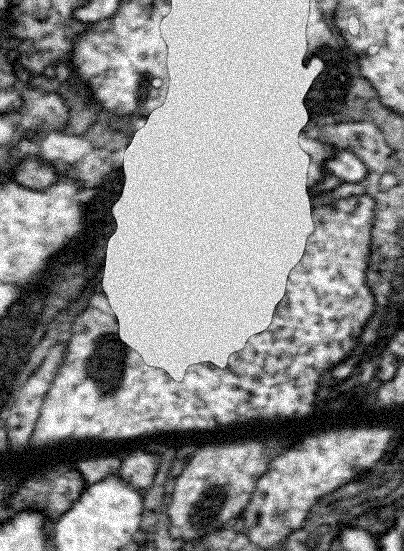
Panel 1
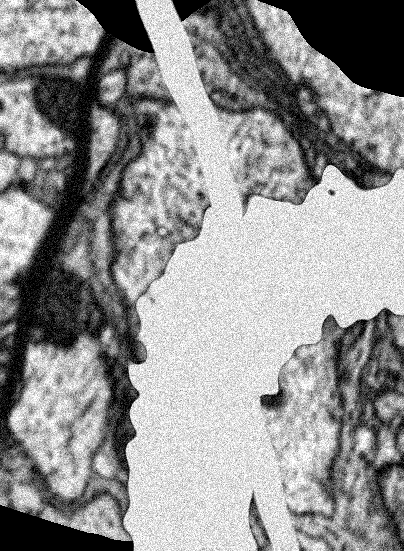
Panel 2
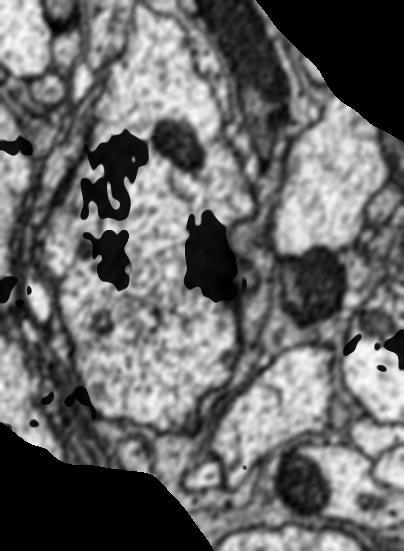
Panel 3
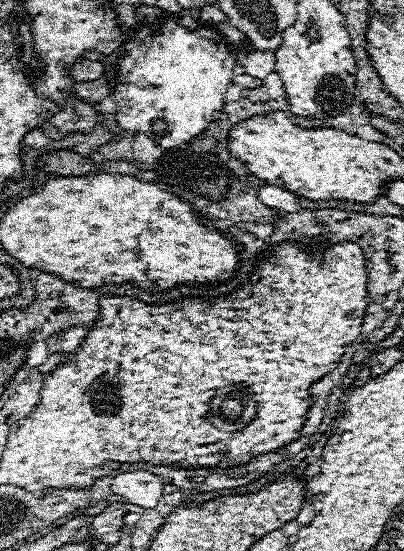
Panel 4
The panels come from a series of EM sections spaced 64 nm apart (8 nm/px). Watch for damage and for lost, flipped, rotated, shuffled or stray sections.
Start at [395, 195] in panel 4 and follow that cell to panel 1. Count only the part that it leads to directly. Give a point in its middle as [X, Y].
[348, 167]

